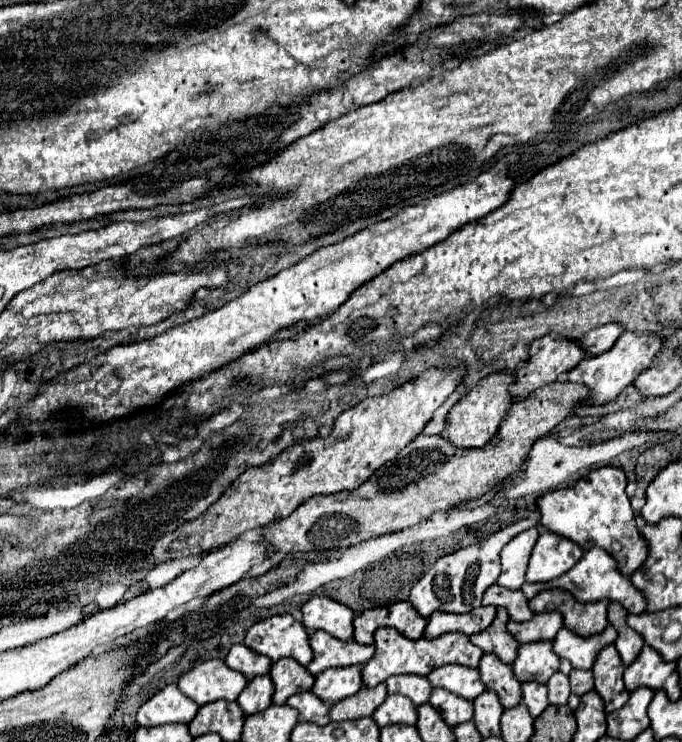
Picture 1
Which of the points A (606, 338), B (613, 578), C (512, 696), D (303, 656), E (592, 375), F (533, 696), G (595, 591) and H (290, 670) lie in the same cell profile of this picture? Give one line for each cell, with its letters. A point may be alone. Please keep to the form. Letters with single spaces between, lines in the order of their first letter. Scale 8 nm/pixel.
A
B G
C
D
E
F
H

